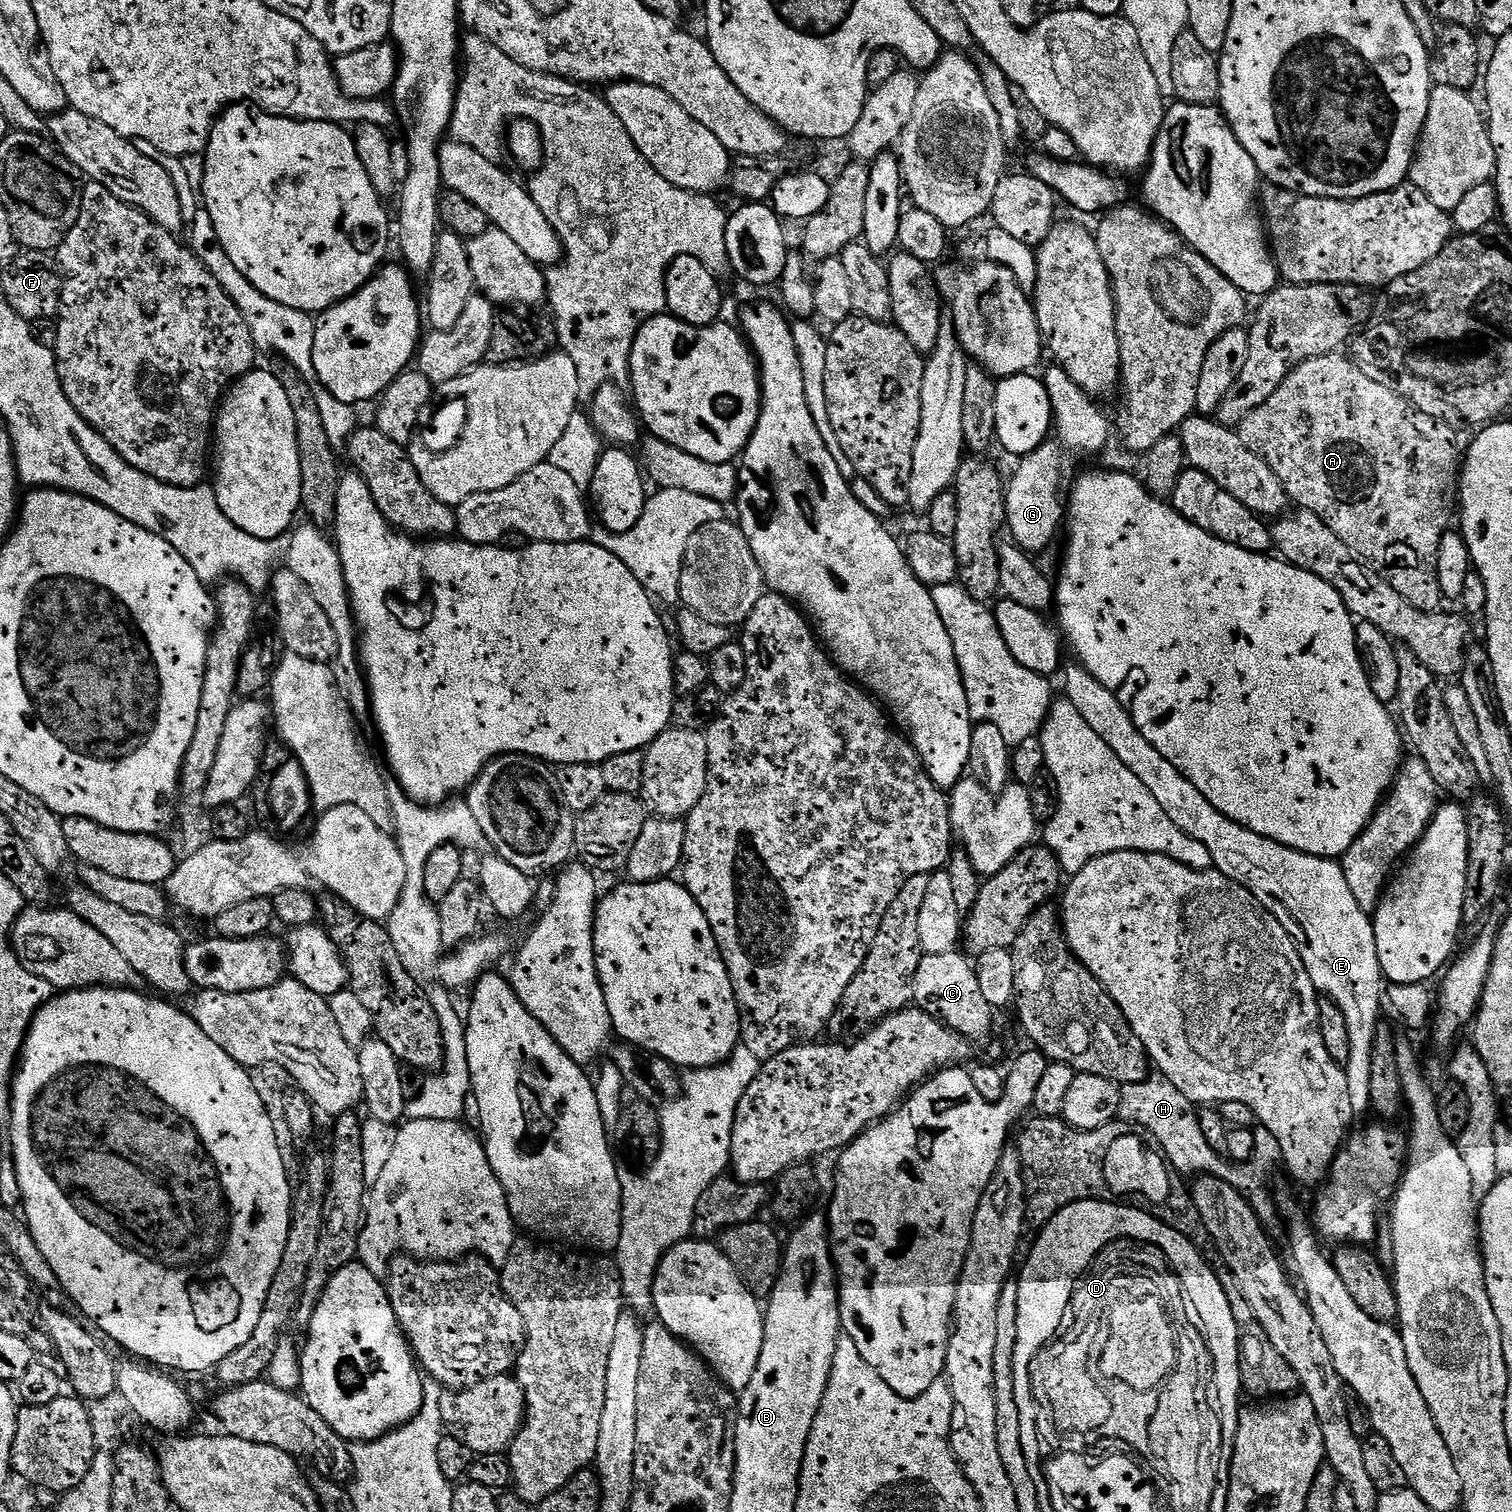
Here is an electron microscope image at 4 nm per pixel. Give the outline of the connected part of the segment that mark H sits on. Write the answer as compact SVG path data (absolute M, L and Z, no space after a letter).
M1159 1074L1149 1075L1141 1084L1123 1085L1120 1110L1124 1120L1135 1125L1137 1129L1145 1128L1150 1135L1156 1136L1160 1143L1159 1151L1177 1173L1188 1178L1217 1176L1219 1180L1225 1180L1230 1186L1247 1195L1248 1203L1252 1205L1261 1224L1271 1226L1278 1220L1277 1205L1274 1200L1272 1204L1272 1196L1268 1193L1268 1171L1272 1168L1272 1159L1277 1159L1280 1147L1270 1130L1262 1127L1255 1129L1256 1155L1247 1164L1237 1164L1219 1156L1214 1150L1210 1150L1205 1135L1199 1130L1197 1105L1190 1098L1186 1098L1186 1094L1182 1094L1182 1090L1174 1086L1174 1082Z

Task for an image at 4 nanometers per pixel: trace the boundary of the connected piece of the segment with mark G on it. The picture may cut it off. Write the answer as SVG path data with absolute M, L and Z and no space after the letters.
M1051 366L1052 368L1048 368L1045 372L1042 372L1042 379L1044 385L1046 386L1046 390L1050 394L1050 402L1052 403L1052 419L1054 421L1054 438L1049 438L1044 441L1043 444L1040 444L1033 452L1028 452L1024 456L1019 457L1018 463L1020 464L1016 468L1016 473L1013 474L1012 477L1007 477L1006 487L1004 490L1004 522L1006 525L1006 532L1009 532L1011 543L1017 544L1023 552L1027 552L1029 554L1037 554L1036 552L1044 552L1048 547L1052 544L1052 539L1056 536L1056 531L1061 531L1062 525L1066 520L1066 480L1064 484L1064 475L1068 472L1068 463L1071 462L1072 456L1092 456L1095 452L1100 452L1104 448L1104 443L1108 440L1108 424L1110 428L1110 420L1107 420L1104 417L1104 412L1099 408L1097 401L1093 399L1093 397L1088 396L1077 384L1074 382L1074 378L1070 378L1070 374L1066 374L1066 370L1062 370L1058 366Z

